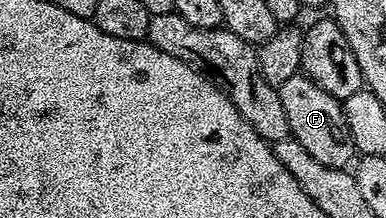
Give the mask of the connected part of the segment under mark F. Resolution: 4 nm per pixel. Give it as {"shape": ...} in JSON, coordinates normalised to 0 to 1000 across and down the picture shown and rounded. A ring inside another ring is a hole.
{"shape":[[[775,344],[746,362],[746,381],[718,394],[725,472],[736,472],[736,528],[746,528],[751,624],[819,729],[819,748],[839,748],[839,766],[896,775],[920,734],[922,688],[912,656],[912,619],[902,601],[902,546],[886,505],[886,468],[873,445],[850,436],[808,362]]]}

